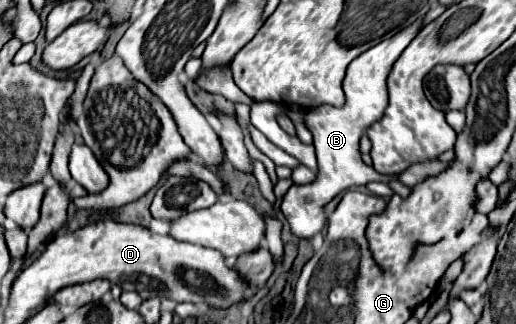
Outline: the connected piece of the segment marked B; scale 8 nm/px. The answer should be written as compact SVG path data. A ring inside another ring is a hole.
M412 24L410 28L406 28L406 32L400 32L398 36L394 36L394 40L384 40L382 44L370 48L368 52L364 52L362 56L358 56L356 60L350 62L348 72L346 72L346 80L344 80L346 104L342 108L322 104L322 106L308 112L306 122L314 134L314 147L318 163L316 180L306 186L294 184L282 202L284 218L288 220L290 230L296 238L314 238L316 234L320 234L326 226L326 216L324 216L326 204L332 202L344 190L354 188L354 186L364 186L374 180L378 180L378 182L384 180L388 183L395 177L397 178L395 175L382 176L372 166L364 164L362 154L360 154L360 138L374 122L378 122L384 116L384 110L388 106L386 78L390 74L394 60L414 40L418 30L420 30L420 26Z

